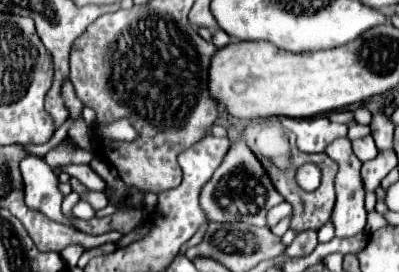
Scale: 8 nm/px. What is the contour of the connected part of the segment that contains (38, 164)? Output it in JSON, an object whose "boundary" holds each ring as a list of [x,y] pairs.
{"boundary":[[[28,155],[20,163],[20,171],[24,181],[24,203],[50,219],[72,227],[68,217],[64,217],[64,213],[60,211],[62,193],[58,189],[58,177],[50,169],[50,165],[40,157]]]}

